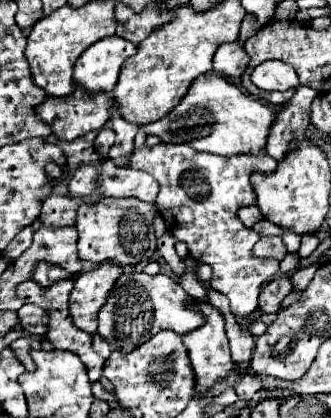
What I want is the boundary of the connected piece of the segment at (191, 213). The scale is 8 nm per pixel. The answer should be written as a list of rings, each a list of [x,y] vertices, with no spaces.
[[[158,143],[134,149],[130,167],[150,173],[160,183],[156,207],[164,217],[168,231],[188,245],[188,253],[194,261],[212,267],[212,287],[230,299],[232,311],[238,315],[254,313],[262,285],[278,275],[280,269],[276,261],[252,257],[252,247],[260,235],[254,229],[246,229],[236,213],[240,207],[256,203],[250,175],[254,171],[270,173],[278,163],[274,163],[270,155],[220,157],[194,151],[186,145]]]

